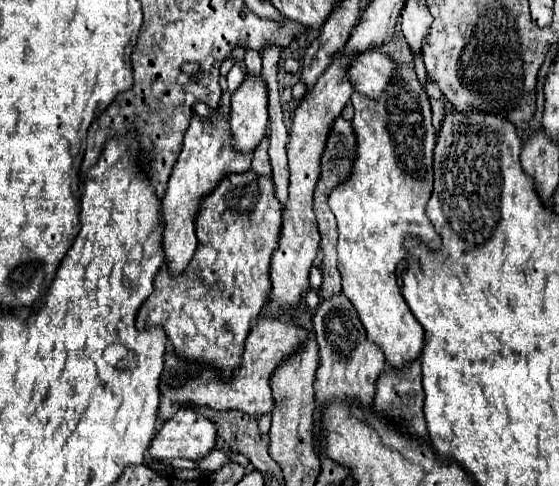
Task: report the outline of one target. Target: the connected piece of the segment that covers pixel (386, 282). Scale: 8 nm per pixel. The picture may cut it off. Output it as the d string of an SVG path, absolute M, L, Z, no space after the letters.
M398 63L398 75L390 85L392 87L386 89L384 97L378 99L370 99L358 91L352 93L352 105L356 111L352 123L358 135L358 157L354 163L352 177L330 193L328 205L336 215L338 233L340 233L338 269L342 273L342 293L352 301L366 329L368 339L380 347L390 369L394 367L394 371L400 371L406 369L412 361L416 361L422 355L422 347L424 347L424 329L408 309L402 291L396 283L396 267L408 255L404 241L406 237L414 235L422 239L426 247L430 247L430 251L438 251L442 239L434 231L430 219L426 217L426 203L432 195L432 185L434 185L432 161L434 161L434 145L436 145L428 95L422 91L414 69L402 67L400 63Z

